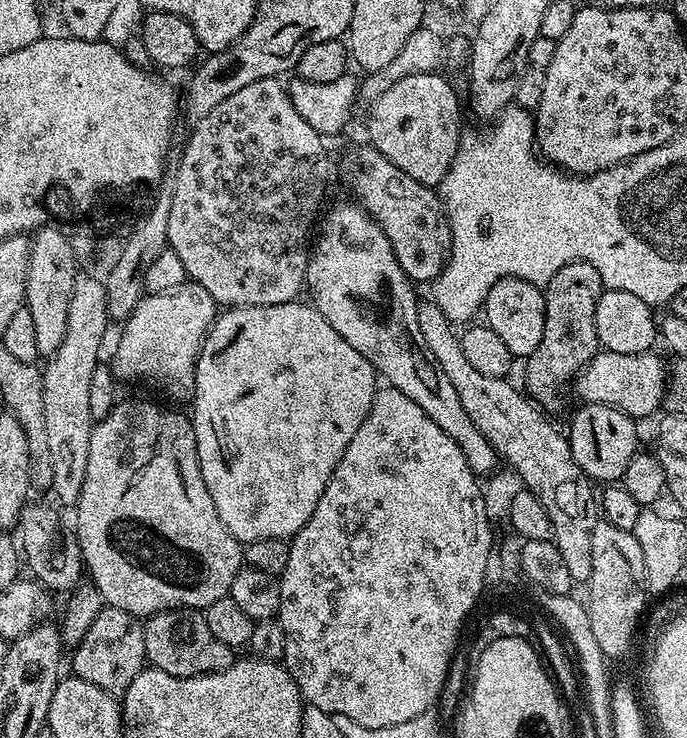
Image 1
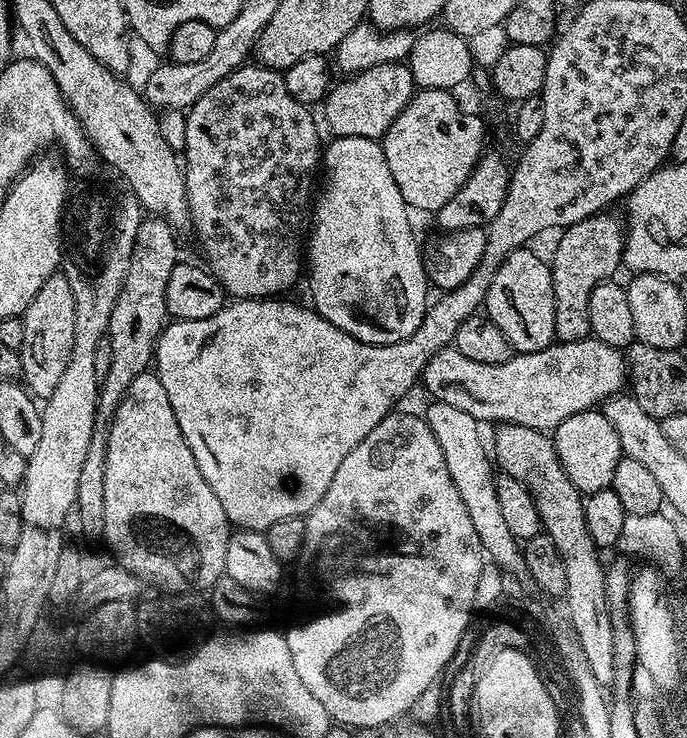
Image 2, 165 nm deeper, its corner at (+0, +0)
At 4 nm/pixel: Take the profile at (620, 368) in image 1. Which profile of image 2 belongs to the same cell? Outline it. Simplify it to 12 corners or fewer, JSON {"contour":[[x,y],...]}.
{"contour":[[553,342],[487,364],[443,348],[422,388],[551,433],[621,395],[623,351]]}

